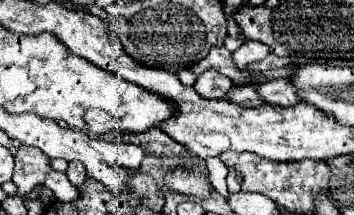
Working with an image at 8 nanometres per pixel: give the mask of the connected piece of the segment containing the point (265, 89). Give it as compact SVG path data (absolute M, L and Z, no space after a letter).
M274 79L274 81L260 83L256 87L256 93L260 95L262 101L270 105L280 105L280 107L290 107L300 101L296 87L288 79Z

